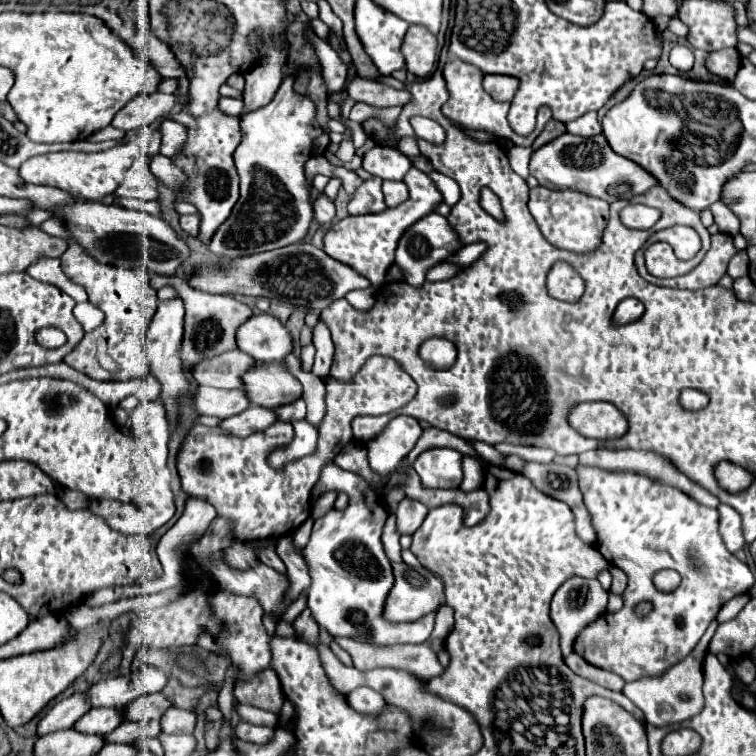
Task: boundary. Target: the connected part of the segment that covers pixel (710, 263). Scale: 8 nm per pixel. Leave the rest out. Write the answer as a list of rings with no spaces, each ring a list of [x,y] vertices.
[[[717,232],[711,236],[711,248],[709,252],[705,254],[705,258],[701,260],[701,264],[697,268],[693,268],[689,274],[685,276],[677,276],[677,278],[655,278],[647,272],[645,268],[645,262],[643,262],[643,250],[639,250],[635,254],[635,264],[637,264],[637,270],[639,274],[655,284],[655,286],[669,286],[669,288],[687,288],[687,290],[699,290],[699,288],[707,288],[707,286],[713,286],[719,282],[719,278],[725,274],[727,270],[727,264],[729,260],[733,258],[735,254],[735,246],[733,246],[733,240],[729,234],[723,234],[723,232]]]

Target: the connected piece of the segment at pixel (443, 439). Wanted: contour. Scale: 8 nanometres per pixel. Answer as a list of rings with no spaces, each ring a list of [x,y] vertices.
[[[425,428],[419,442],[415,444],[415,448],[407,454],[409,462],[413,462],[421,452],[425,452],[427,448],[437,448],[437,446],[451,446],[455,450],[459,450],[461,454],[471,454],[471,456],[477,456],[475,450],[471,450],[471,446],[467,446],[467,440],[459,438],[459,436],[453,436],[449,432],[443,432],[439,428]]]

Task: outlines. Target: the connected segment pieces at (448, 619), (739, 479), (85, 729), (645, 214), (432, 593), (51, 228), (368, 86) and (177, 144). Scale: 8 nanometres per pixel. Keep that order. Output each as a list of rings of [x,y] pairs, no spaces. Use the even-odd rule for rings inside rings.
[[[441,606],[431,638],[445,638],[451,632],[451,626],[453,626],[453,610],[449,606]]]
[[[719,462],[715,466],[715,478],[719,482],[719,486],[731,494],[739,494],[743,490],[747,490],[753,482],[753,474],[747,472],[741,466],[735,466],[731,462]]]
[[[91,708],[85,716],[75,722],[75,730],[81,734],[105,736],[123,722],[119,708]]]
[[[629,204],[629,206],[627,206],[627,216],[621,216],[621,222],[623,226],[633,230],[649,230],[661,216],[661,212],[655,208],[647,208],[641,204]],[[629,206],[631,206],[631,214],[629,214]]]
[[[393,562],[395,584],[385,600],[383,618],[395,624],[415,622],[435,610],[444,600],[441,580],[423,568],[415,570],[405,562]]]
[[[56,218],[43,222],[41,224],[41,230],[45,230],[47,234],[53,234],[53,236],[63,236],[63,238],[69,238],[67,228],[65,228],[65,226],[61,224],[61,221]]]
[[[359,74],[349,82],[347,94],[355,102],[367,102],[373,106],[395,106],[395,104],[405,104],[411,100],[407,90],[395,90],[375,80],[361,78]]]
[[[165,120],[161,124],[161,154],[169,158],[179,154],[183,142],[185,142],[185,128],[177,122]]]

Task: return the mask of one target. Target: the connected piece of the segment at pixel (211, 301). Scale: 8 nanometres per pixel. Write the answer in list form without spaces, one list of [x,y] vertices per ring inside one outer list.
[[[154,276],[151,278],[150,284],[156,290],[166,285],[175,286],[175,290],[179,292],[179,296],[185,302],[185,324],[183,324],[183,340],[179,346],[179,358],[183,360],[183,366],[187,366],[187,368],[191,368],[193,364],[197,364],[205,358],[213,358],[213,356],[219,356],[227,350],[233,350],[237,326],[243,324],[253,314],[247,304],[243,304],[231,296],[199,292],[177,278]]]

